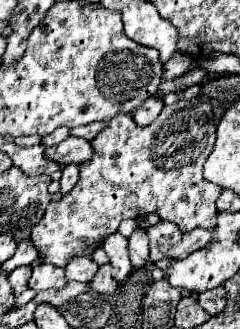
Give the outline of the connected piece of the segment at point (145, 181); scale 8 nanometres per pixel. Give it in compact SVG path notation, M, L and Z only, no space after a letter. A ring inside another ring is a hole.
M198 97L198 99L192 99L192 101L180 99L180 101L172 103L172 105L164 105L160 117L158 117L154 123L146 125L146 127L138 127L138 125L134 123L132 115L128 115L128 113L120 113L120 115L116 115L114 119L110 119L110 121L106 123L106 127L90 141L94 153L92 153L92 157L90 157L88 161L80 163L80 179L78 179L76 187L74 187L68 195L64 195L58 203L50 203L42 220L32 229L32 241L34 241L36 249L38 249L38 253L44 257L44 263L52 263L52 265L58 265L58 267L66 267L68 259L74 257L74 255L78 255L78 253L90 253L90 255L92 255L98 247L102 247L102 241L104 241L108 235L112 235L112 233L118 231L118 225L120 225L124 219L138 219L138 217L144 217L144 215L150 215L150 213L156 213L156 215L158 215L160 219L164 219L164 221L176 223L182 233L184 233L186 229L196 229L196 227L214 227L214 225L216 225L216 215L218 215L216 199L220 197L222 189L202 177L204 161L206 161L208 155L212 153L214 141L216 141L216 123L214 123L214 117L210 117L210 115L214 115L210 103Z

